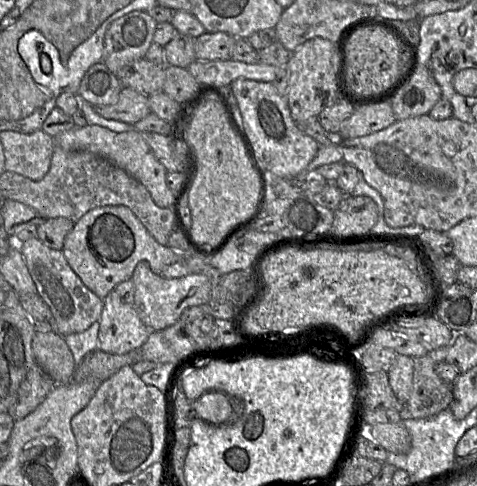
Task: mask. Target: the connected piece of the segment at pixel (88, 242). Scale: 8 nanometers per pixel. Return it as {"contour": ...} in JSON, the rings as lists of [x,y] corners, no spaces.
{"contour":[[[108,205],[89,210],[74,223],[61,250],[84,285],[101,299],[117,284],[131,279],[140,261],[147,261],[151,270],[161,275],[164,268],[180,260],[182,255],[190,255],[190,252],[179,253],[167,245],[159,244],[135,214],[124,205]]]}

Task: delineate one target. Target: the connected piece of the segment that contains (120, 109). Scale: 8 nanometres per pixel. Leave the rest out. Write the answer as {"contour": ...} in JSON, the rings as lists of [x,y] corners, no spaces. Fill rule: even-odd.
{"contour":[[[123,87],[116,103],[94,107],[103,118],[135,125],[151,111],[149,97],[127,87]]]}

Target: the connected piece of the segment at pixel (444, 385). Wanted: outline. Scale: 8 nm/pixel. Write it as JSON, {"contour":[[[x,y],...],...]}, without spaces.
{"contour":[[[428,353],[412,357],[414,371],[410,397],[402,405],[401,420],[426,418],[449,407],[452,401],[453,383],[442,380],[435,372],[437,355]]]}

